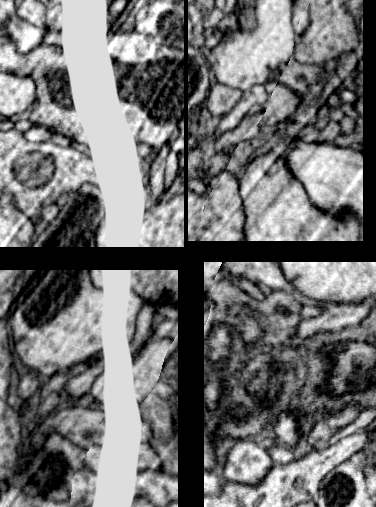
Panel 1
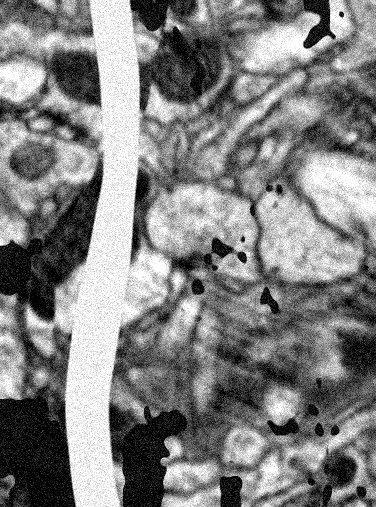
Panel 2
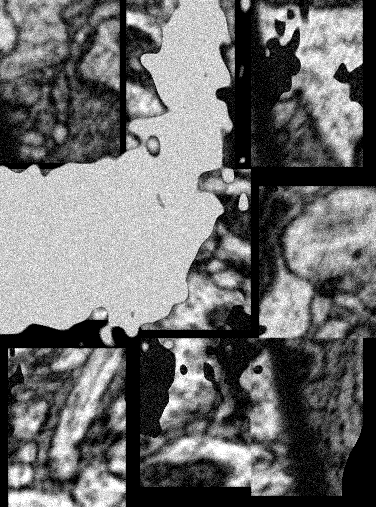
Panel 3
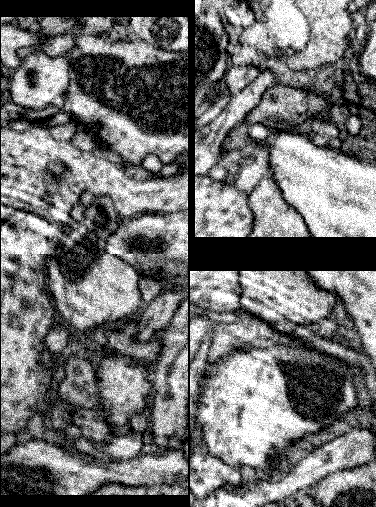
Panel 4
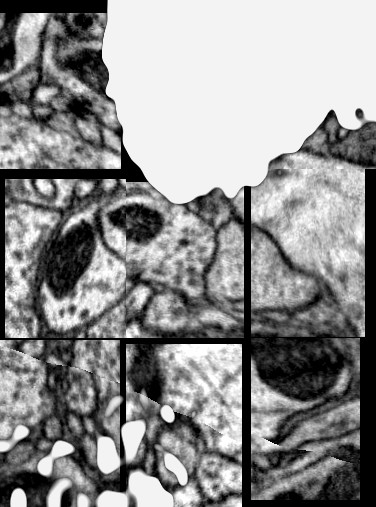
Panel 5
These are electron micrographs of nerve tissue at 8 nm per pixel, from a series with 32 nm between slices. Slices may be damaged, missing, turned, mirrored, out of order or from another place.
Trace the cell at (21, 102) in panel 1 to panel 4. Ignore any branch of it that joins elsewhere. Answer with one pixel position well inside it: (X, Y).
(40, 80)

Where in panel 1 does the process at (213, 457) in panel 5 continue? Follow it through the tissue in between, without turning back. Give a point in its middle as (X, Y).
(247, 463)

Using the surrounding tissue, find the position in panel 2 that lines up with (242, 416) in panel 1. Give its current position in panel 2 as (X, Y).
(230, 401)

